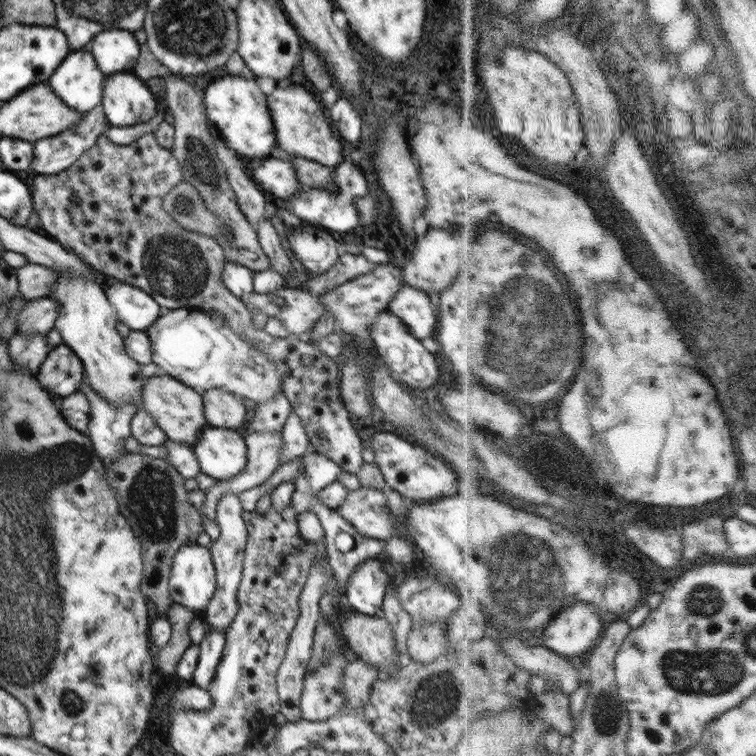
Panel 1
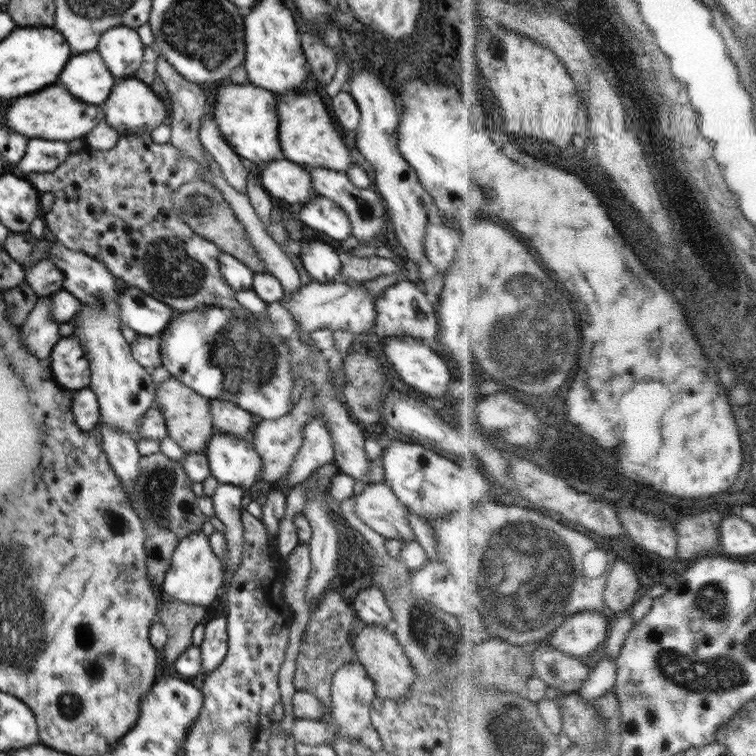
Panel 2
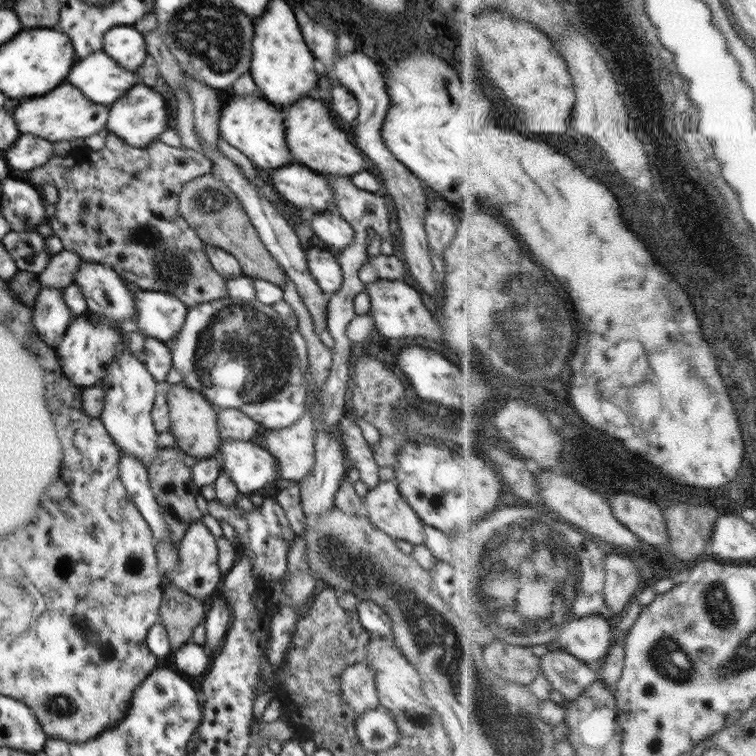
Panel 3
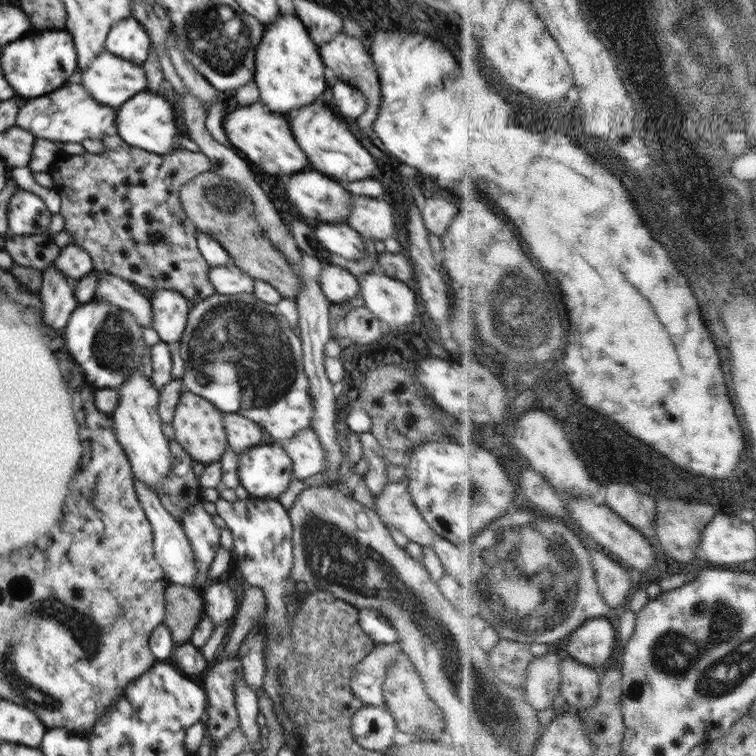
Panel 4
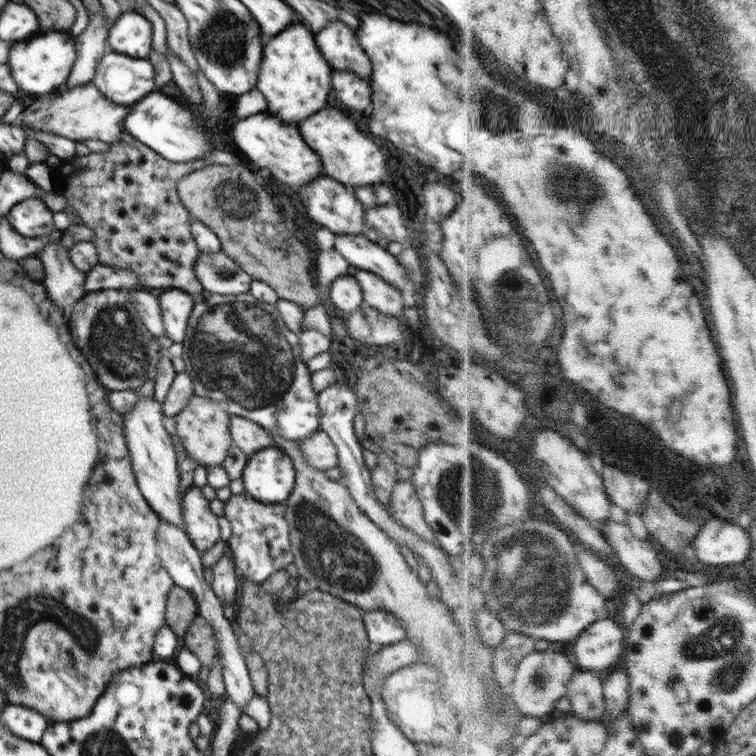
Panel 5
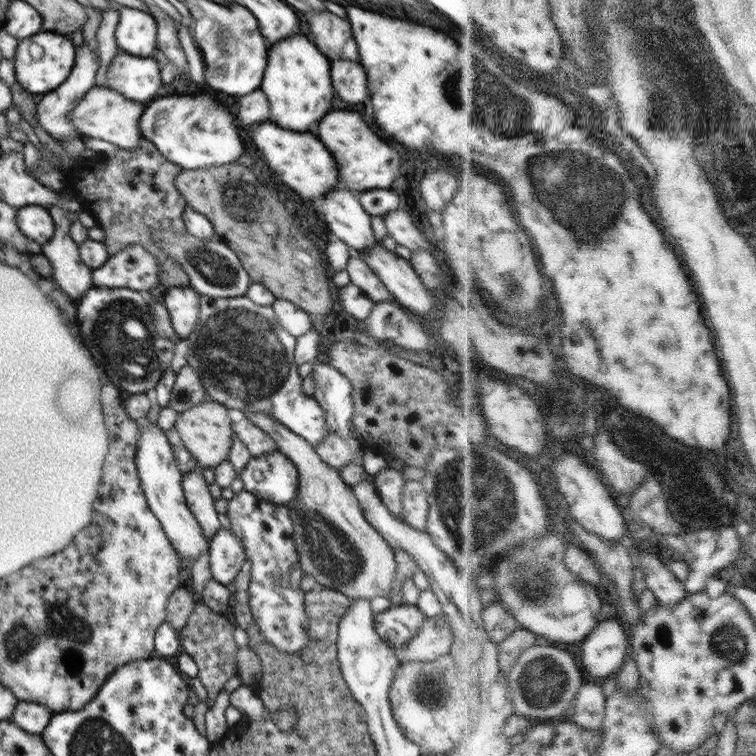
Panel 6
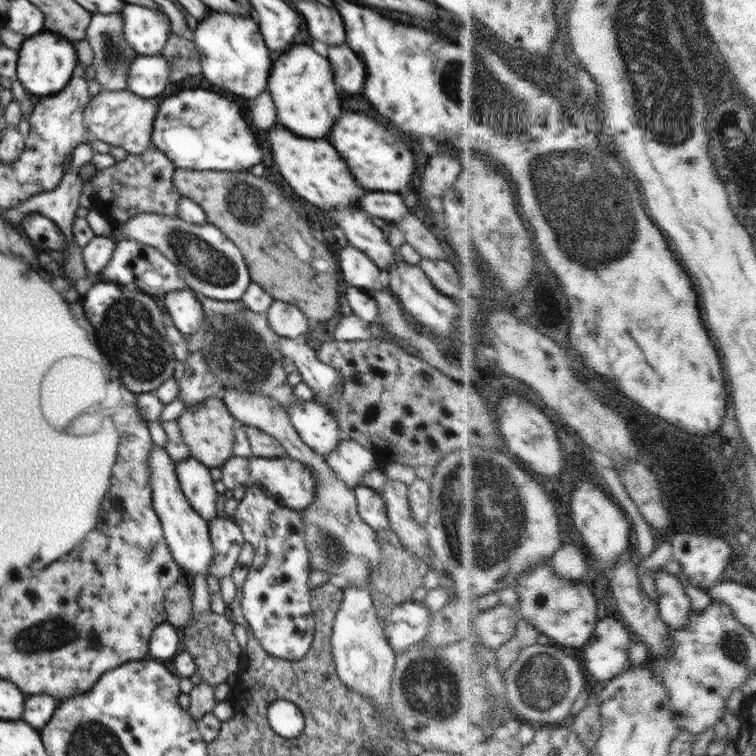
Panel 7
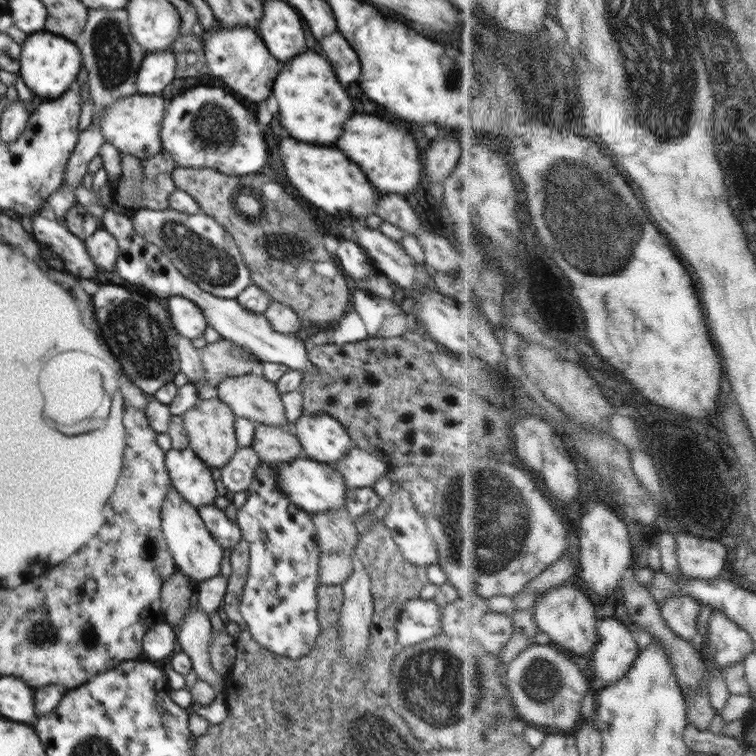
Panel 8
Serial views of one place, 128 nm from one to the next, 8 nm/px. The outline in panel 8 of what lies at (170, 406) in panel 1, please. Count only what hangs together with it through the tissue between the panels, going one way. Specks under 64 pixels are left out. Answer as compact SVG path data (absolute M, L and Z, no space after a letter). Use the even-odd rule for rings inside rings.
M217 396L199 399L183 414L183 425L189 438L189 446L209 467L221 469L238 450L235 435L235 414Z

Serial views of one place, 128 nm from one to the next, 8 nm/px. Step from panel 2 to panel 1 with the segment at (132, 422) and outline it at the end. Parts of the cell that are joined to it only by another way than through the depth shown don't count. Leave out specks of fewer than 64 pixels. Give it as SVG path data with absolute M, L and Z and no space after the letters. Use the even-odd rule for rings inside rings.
M57 274L57 284L53 287L48 297L52 297L61 307L54 328L60 331L62 343L68 345L82 360L89 386L100 398L104 398L110 406L122 408L124 404L132 404L136 410L142 409L143 387L147 382L147 376L142 373L142 367L124 350L124 341L116 329L118 322L116 310L112 307L105 291L100 284L92 283L83 277L66 277Z

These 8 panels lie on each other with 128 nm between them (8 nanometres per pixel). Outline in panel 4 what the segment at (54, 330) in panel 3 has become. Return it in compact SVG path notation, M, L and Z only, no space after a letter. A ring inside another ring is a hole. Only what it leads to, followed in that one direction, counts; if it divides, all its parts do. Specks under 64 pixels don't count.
M54 262L50 263L42 272L40 302L44 302L44 308L48 308L48 324L52 328L60 328L61 335L72 312L79 306L74 297L74 289L76 289L78 281L70 280L59 272Z

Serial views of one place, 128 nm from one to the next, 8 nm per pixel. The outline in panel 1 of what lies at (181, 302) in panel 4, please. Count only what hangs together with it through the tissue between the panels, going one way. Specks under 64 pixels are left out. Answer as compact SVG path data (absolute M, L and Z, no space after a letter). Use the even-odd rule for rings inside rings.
M119 282L105 290L118 321L131 330L146 331L162 314L162 308L140 288Z

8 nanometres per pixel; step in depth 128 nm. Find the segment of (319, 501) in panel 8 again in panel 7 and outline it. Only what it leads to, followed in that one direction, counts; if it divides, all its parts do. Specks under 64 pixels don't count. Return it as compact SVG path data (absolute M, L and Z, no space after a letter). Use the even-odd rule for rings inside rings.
M251 456L250 476L248 476L246 484L260 486L274 499L280 501L280 504L297 511L302 511L306 506L310 506L314 502L314 496L316 496L314 473L304 463L288 456L274 458Z

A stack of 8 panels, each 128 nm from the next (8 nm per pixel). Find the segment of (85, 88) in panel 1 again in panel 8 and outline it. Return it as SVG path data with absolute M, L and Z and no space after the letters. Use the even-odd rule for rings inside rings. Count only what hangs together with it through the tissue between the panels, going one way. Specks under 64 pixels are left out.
M172 51L147 53L138 70L136 89L142 94L160 94L176 80L176 68L176 55Z

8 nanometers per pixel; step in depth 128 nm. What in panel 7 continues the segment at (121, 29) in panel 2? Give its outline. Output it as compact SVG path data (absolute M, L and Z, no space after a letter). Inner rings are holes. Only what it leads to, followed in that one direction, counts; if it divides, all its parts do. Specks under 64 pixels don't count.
M125 3L121 10L124 37L139 55L158 55L167 43L170 19L158 9Z

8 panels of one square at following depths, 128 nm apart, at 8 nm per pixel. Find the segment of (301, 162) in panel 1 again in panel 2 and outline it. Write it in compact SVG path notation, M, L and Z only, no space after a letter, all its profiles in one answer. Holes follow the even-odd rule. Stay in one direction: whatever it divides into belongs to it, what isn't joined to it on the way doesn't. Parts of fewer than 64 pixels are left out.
M310 168L310 177L312 177L312 185L314 185L314 189L318 191L318 194L334 200L346 212L352 226L352 234L360 244L372 242L372 239L384 230L384 226L386 226L384 221L386 206L384 206L384 202L380 200L380 196L376 192L354 186L344 172L330 170L330 168Z

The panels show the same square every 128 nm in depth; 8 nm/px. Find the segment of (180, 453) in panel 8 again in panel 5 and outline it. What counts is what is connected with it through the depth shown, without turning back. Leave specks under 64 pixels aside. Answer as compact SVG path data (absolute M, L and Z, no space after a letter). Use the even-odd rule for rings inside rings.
M194 484L188 487L188 491L184 493L182 498L182 517L184 517L184 523L186 524L185 532L192 544L200 551L200 554L204 553L206 549L210 549L220 540L219 516L210 509L210 501L204 497L202 489Z

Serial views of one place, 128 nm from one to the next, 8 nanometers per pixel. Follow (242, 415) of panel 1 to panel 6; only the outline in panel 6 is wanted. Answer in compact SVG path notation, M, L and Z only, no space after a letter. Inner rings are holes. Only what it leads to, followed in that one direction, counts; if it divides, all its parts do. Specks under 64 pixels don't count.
M246 417L233 422L232 430L233 438L242 441L253 457L278 450L274 439Z

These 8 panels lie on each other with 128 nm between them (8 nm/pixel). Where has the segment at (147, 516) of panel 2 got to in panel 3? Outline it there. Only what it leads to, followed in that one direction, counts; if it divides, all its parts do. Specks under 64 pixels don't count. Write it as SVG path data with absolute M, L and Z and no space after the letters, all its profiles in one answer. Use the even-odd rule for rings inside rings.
M178 447L160 448L156 460L147 467L148 483L152 493L169 519L167 524L171 528L170 541L179 543L194 521L202 520L204 513L196 507L197 487L192 478L191 468L184 463L184 456Z

